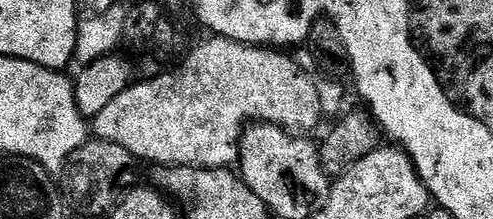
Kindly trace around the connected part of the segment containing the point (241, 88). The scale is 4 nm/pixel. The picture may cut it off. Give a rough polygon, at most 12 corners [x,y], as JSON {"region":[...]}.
{"region":[[219,36],[137,81],[95,137],[157,167],[232,168],[249,124],[312,132],[320,86]]}

